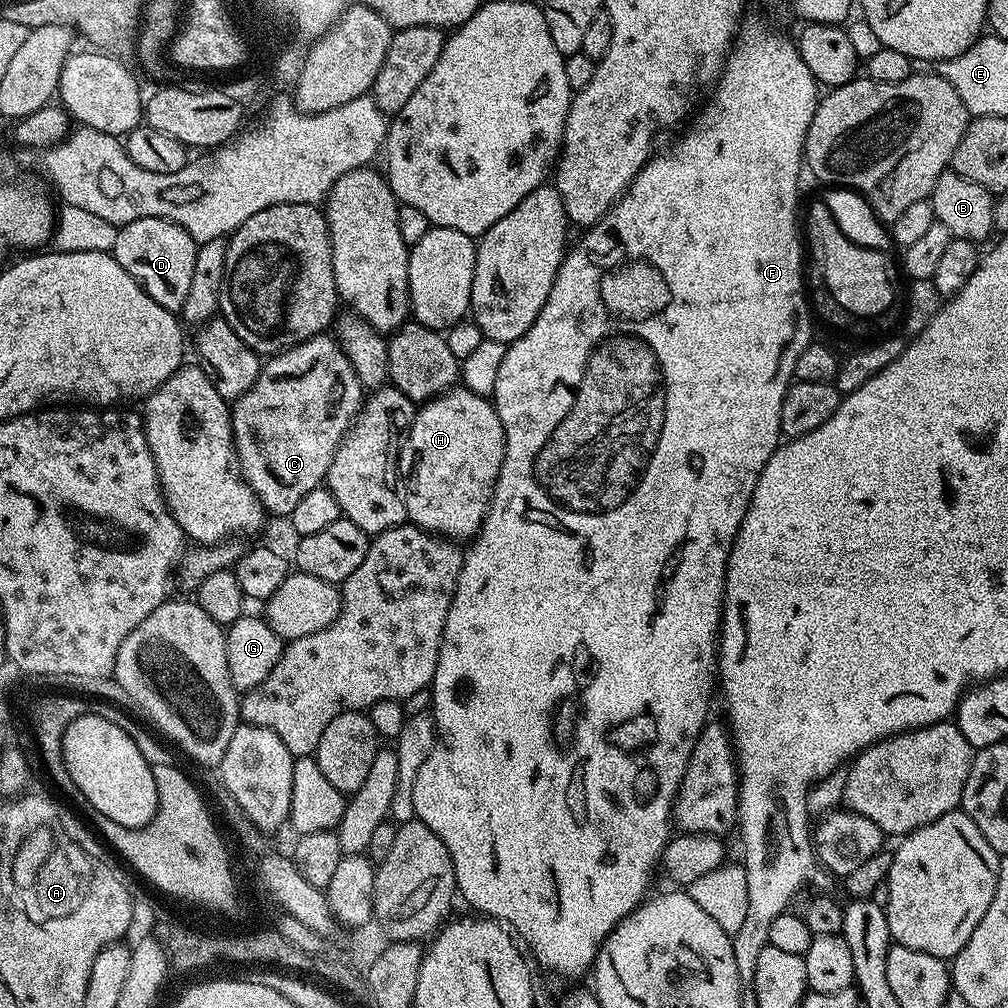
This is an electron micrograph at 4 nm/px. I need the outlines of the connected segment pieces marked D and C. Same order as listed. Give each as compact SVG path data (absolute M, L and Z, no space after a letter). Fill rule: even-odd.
M138 218L117 231L110 251L118 266L122 266L122 270L126 270L126 274L130 274L158 306L179 313L190 290L197 247L196 240L174 222L162 218Z
M331 335L315 336L263 361L254 386L235 400L230 411L232 445L236 448L240 474L250 490L254 490L265 513L291 517L294 506L298 506L310 490L321 487L327 481L330 462L334 462L334 454L365 399L366 389L358 374L354 374L354 366L350 366L346 354Z

